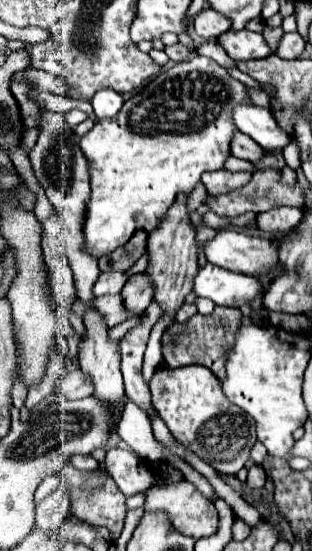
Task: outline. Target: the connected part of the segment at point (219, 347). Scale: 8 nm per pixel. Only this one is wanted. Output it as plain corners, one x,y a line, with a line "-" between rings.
216,306
210,316
194,314
186,322
172,322
166,332
162,334
162,354
164,362
170,368
180,368
180,366
190,366
190,364
200,364
210,368
216,378
226,378
226,354
230,352
230,346
234,346
234,334
240,326
242,312
238,308
222,308

